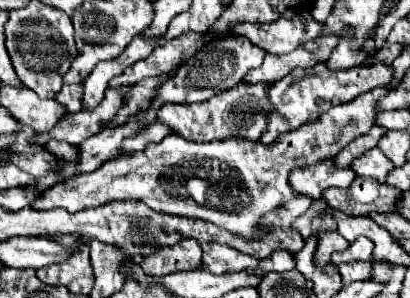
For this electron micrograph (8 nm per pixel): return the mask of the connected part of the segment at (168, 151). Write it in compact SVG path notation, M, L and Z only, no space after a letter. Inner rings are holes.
M371 90L371 94L363 94L363 98L357 98L355 102L339 104L323 114L317 122L309 122L299 130L279 134L271 144L239 138L197 144L185 140L179 134L169 134L161 144L149 146L145 152L113 158L91 174L77 174L67 182L55 184L51 190L47 190L47 194L43 194L43 198L33 200L31 208L65 208L73 214L79 210L103 206L113 200L141 200L153 210L201 218L247 238L259 228L257 220L265 212L293 198L289 184L291 170L311 166L327 158L327 154L335 156L343 146L347 146L347 142L367 134L377 116L375 102L383 94L387 94L387 90ZM185 178L203 178L207 182L205 200L201 204L187 194Z

